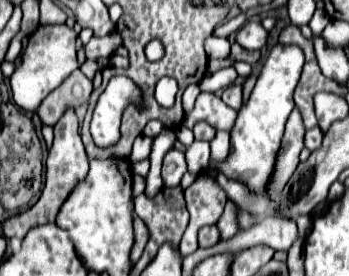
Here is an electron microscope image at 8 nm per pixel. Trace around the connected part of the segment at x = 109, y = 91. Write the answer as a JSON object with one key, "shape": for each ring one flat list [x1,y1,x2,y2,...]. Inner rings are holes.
{"shape":[[112,77,100,95,90,123,96,145,108,147,120,137,120,119,128,105,142,105,142,93,128,77],[108,141,108,143,106,143]]}

